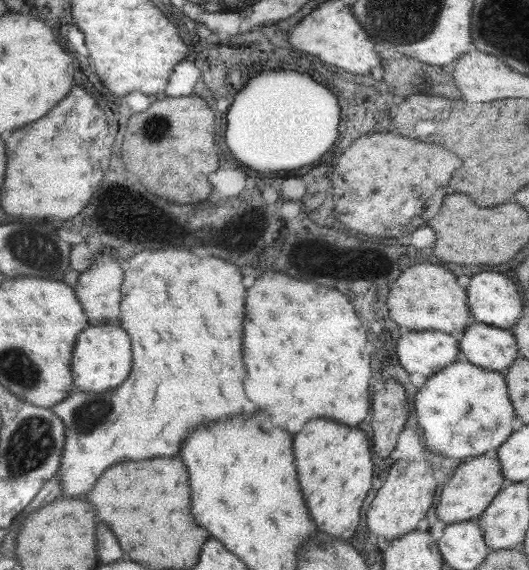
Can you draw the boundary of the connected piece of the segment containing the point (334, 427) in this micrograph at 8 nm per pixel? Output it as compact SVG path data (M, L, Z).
M312 419L294 435L292 447L298 483L318 531L342 541L352 537L362 499L370 489L372 479L370 445L362 431L326 419Z

